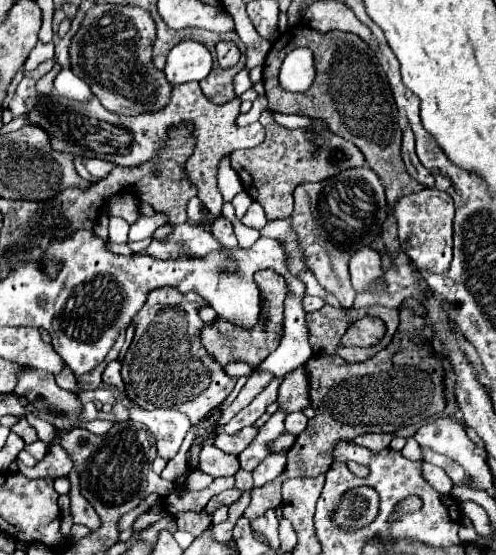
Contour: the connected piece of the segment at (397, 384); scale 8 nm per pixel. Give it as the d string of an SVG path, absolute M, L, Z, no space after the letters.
M400 309L399 320L390 345L376 353L374 359L352 365L338 355L316 355L308 361L310 401L316 417L308 421L308 427L296 437L296 443L286 453L286 471L264 487L254 487L250 491L250 505L246 507L244 517L252 521L266 509L274 509L282 501L280 487L286 479L326 473L338 441L350 441L364 433L394 433L402 427L420 423L446 407L442 397L442 363L436 361L426 347L414 343L414 337L424 325L422 317L410 313L410 309Z

